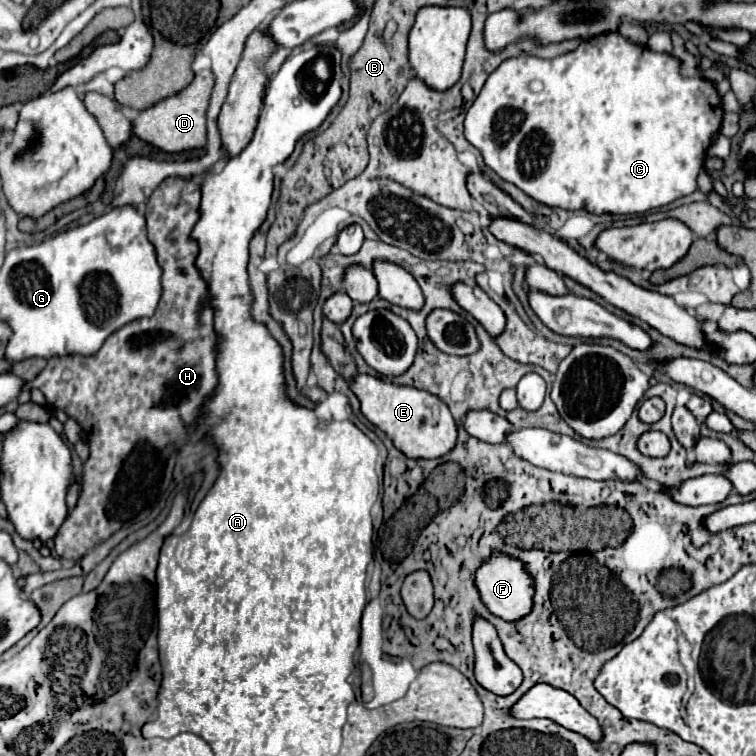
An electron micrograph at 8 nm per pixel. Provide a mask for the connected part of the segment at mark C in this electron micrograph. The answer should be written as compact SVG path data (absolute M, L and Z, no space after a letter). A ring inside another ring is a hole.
M608 32L594 36L590 40L584 40L574 52L556 56L552 60L542 60L536 56L522 54L518 58L510 58L502 62L486 80L482 92L466 112L464 122L464 136L466 140L476 146L484 158L484 164L490 166L502 180L512 182L522 192L526 192L536 202L544 202L546 206L558 206L564 210L586 210L592 214L638 214L648 212L660 206L666 206L686 194L692 194L696 190L696 176L706 160L706 148L710 146L712 138L718 134L720 122L722 122L722 102L716 92L716 86L710 80L704 78L682 78L680 74L680 62L670 54L658 54L648 50L648 46L632 44L630 40L622 38L618 32ZM536 80L540 90L530 90L528 84Z

